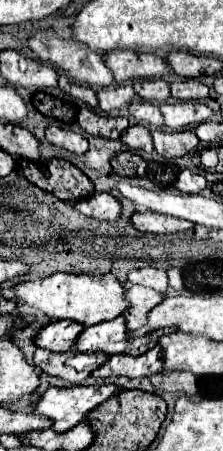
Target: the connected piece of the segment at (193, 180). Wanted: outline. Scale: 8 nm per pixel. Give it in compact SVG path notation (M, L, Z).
M182 170L178 174L178 180L176 180L176 188L180 192L188 192L188 194L198 194L206 188L206 178L198 172L192 172L192 170Z

